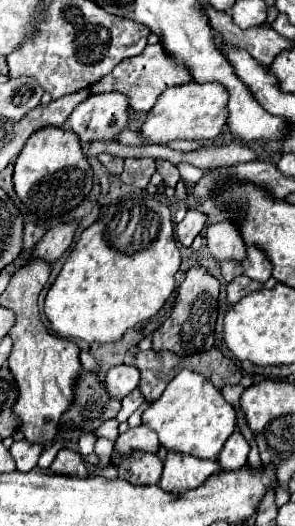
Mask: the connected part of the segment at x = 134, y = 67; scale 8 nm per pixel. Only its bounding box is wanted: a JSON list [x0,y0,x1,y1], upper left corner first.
[90,45,190,111]

